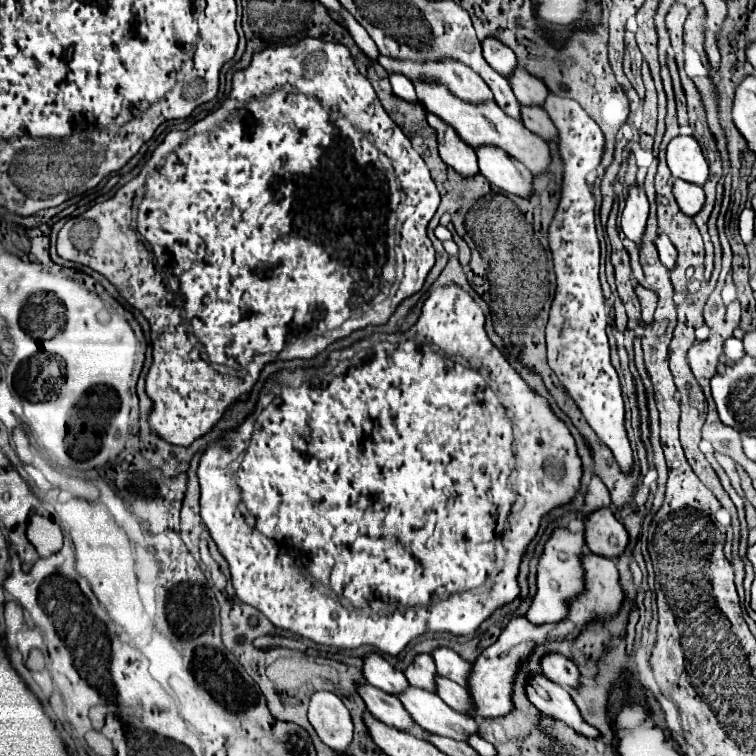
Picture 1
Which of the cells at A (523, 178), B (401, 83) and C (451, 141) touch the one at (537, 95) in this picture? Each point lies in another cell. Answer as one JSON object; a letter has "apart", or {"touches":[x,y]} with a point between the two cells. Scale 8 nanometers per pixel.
{"A":"apart","B":"apart","C":"apart"}

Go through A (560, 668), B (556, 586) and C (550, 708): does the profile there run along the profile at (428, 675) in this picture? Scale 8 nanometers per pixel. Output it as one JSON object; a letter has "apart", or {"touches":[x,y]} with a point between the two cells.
{"A":"apart","B":"apart","C":"apart"}

